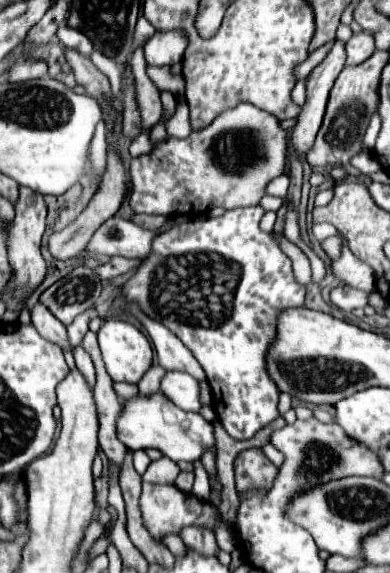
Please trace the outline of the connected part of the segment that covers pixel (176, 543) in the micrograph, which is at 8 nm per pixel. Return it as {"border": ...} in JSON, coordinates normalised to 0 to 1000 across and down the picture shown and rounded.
{"border":[[[426,934],[426,937],[415,941],[415,948],[438,962],[449,972],[469,970],[479,962],[479,955],[474,953],[472,946],[454,934]]]}

